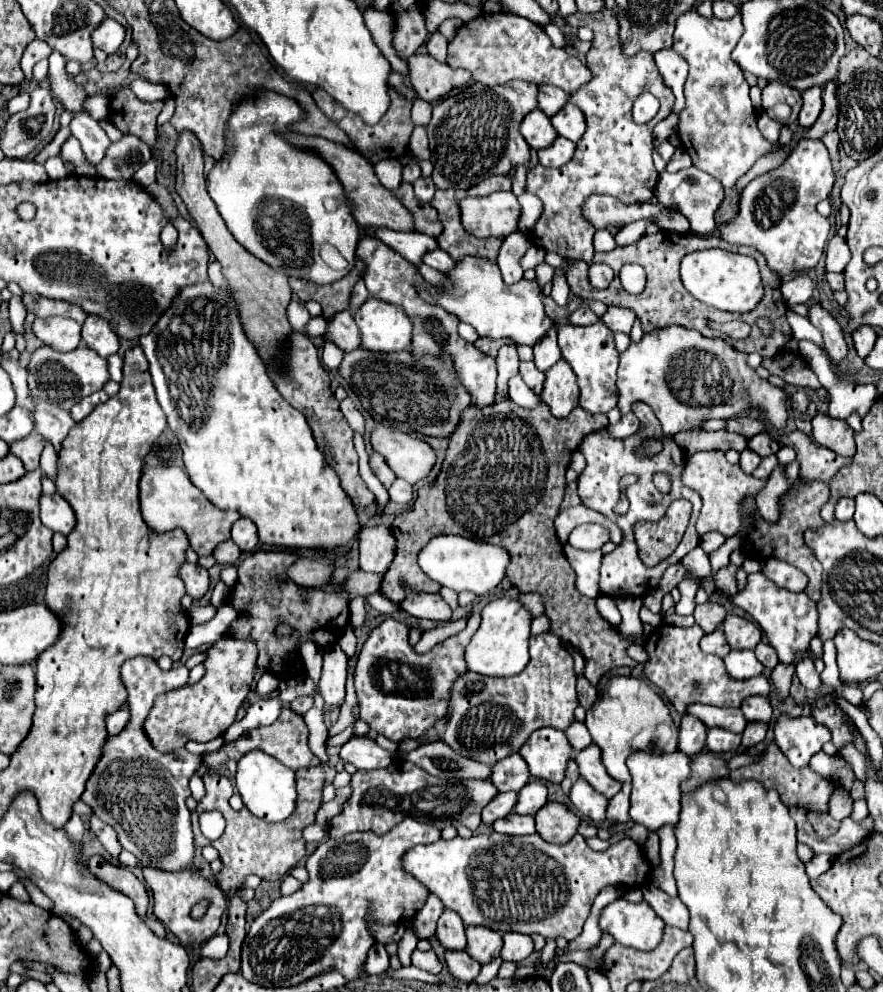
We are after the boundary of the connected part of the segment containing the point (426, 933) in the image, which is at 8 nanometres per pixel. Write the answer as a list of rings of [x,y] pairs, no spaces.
[[[429,894],[421,914],[415,916],[415,930],[419,936],[423,938],[431,938],[435,934],[435,924],[437,924],[437,918],[439,914],[443,912],[443,902],[435,896],[435,894]]]

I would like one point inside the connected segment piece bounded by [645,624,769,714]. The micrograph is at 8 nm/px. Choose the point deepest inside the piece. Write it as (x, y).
(677, 665)

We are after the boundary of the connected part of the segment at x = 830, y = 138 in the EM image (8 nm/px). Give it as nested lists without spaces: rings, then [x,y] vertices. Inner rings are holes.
[[[829,130],[825,136],[823,136],[823,142],[825,142],[825,146],[831,150],[831,158],[833,158],[833,162],[835,162],[835,170],[839,168],[839,156],[837,156],[837,144],[839,144],[839,134],[837,134],[837,130]]]

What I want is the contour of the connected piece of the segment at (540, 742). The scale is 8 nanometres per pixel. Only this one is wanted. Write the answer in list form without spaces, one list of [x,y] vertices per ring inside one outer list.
[[[541,728],[529,736],[519,754],[527,762],[533,778],[543,778],[559,784],[565,776],[573,748],[567,742],[565,732],[555,728]]]

